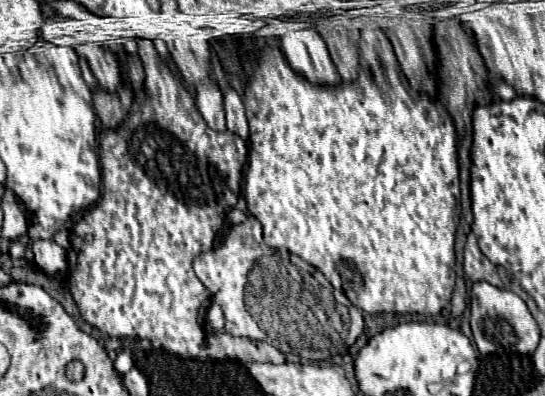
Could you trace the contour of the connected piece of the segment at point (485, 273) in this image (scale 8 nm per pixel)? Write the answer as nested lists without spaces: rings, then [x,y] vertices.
[[[473,234],[467,236],[467,244],[465,244],[465,274],[473,280],[485,280],[497,288],[503,288],[503,282],[497,274],[497,268],[487,260],[487,256],[481,254],[479,246],[477,246],[477,238]]]

